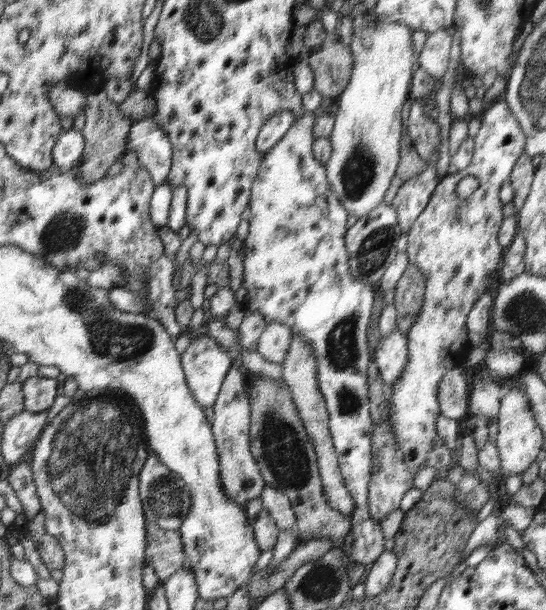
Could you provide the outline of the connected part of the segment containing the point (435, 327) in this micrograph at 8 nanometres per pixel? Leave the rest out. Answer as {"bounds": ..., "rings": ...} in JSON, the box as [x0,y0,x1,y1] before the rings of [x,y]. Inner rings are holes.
{"bounds":[388,97,527,474],"rings":[[[502,97],[487,104],[483,110],[481,127],[474,137],[474,155],[471,164],[465,170],[461,170],[452,176],[446,173],[441,179],[441,188],[433,192],[433,200],[429,199],[429,208],[425,212],[421,211],[421,220],[417,224],[412,224],[407,232],[408,261],[415,265],[426,278],[424,299],[420,313],[406,334],[408,337],[409,360],[407,370],[403,372],[403,378],[399,383],[393,384],[388,392],[389,398],[389,423],[393,425],[393,437],[397,437],[397,449],[403,453],[403,463],[409,472],[416,474],[421,471],[423,463],[428,459],[429,452],[432,452],[433,440],[435,440],[435,420],[437,420],[437,386],[440,386],[441,379],[453,367],[458,367],[461,362],[468,359],[471,354],[472,346],[468,342],[468,332],[466,323],[469,311],[473,305],[493,286],[489,278],[493,275],[499,260],[501,260],[501,246],[499,246],[500,227],[505,220],[505,204],[501,202],[501,186],[503,182],[512,184],[511,174],[519,162],[519,158],[524,154],[527,146],[527,135],[523,131],[517,117],[513,115],[509,104]],[[465,176],[475,176],[479,180],[479,188],[467,196],[459,198],[456,188],[459,181]]]}

